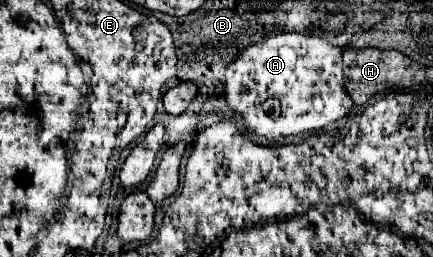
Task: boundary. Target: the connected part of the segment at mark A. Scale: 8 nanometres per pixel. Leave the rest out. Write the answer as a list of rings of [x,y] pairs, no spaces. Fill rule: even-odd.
[[[279,33],[247,47],[239,59],[229,63],[225,75],[227,105],[243,115],[249,129],[265,135],[269,141],[323,129],[345,117],[353,107],[343,85],[341,49],[319,39],[299,33]],[[277,99],[279,111],[267,109],[267,101]]]

